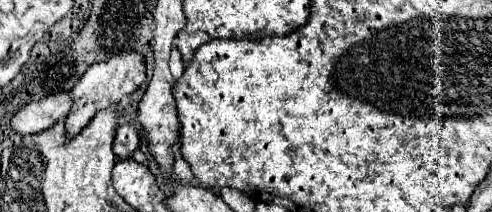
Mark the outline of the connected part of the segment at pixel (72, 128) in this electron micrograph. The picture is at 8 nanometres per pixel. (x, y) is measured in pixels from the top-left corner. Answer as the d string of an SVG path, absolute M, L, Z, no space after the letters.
M139 52L113 54L109 60L89 66L87 72L77 80L77 84L71 90L73 108L65 122L67 134L69 136L79 134L99 110L121 102L125 96L131 96L143 82L145 82L145 64L143 64L143 54L139 54Z

